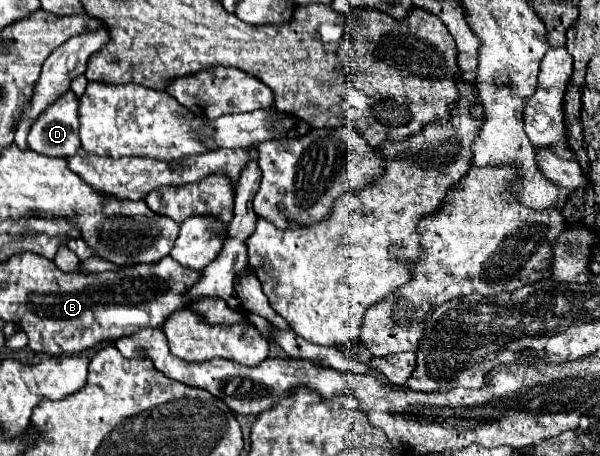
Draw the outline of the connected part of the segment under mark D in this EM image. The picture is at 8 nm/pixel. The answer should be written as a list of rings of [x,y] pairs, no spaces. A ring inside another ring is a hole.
[[[68,91],[50,105],[28,135],[28,147],[48,157],[70,157],[80,149],[78,97]]]

